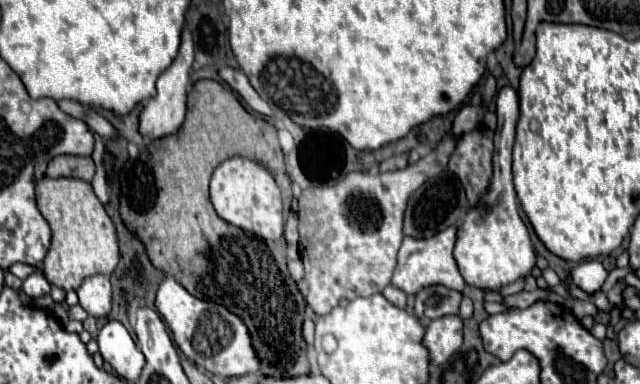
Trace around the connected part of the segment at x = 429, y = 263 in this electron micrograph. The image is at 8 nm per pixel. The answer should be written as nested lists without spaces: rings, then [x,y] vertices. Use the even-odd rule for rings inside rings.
[[[450,226],[450,228],[438,232],[432,238],[414,240],[412,236],[406,236],[402,246],[400,246],[398,264],[396,264],[396,270],[394,270],[394,276],[392,276],[390,284],[394,288],[400,288],[402,292],[406,292],[408,296],[416,294],[420,288],[434,286],[434,284],[442,284],[442,286],[452,288],[452,290],[462,290],[466,286],[466,282],[460,276],[458,266],[456,266],[454,256],[452,256],[454,242],[456,242],[456,226]]]

